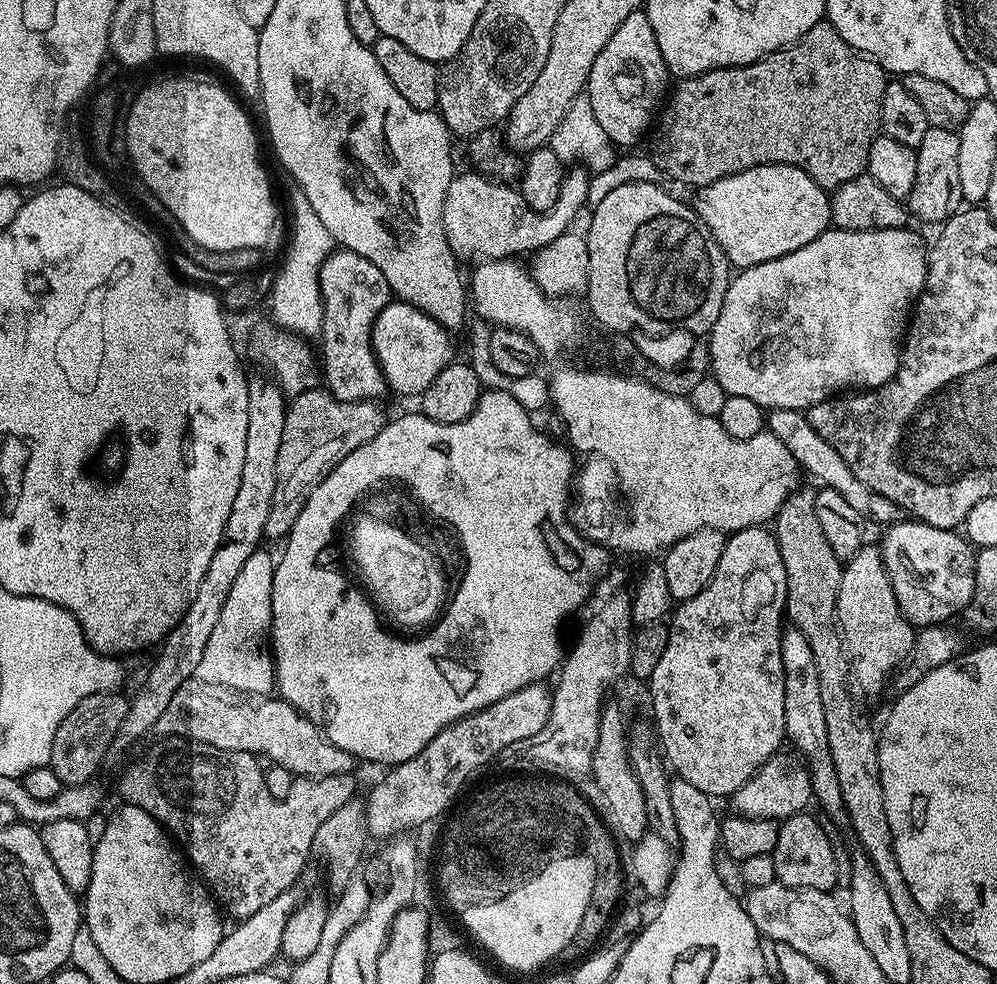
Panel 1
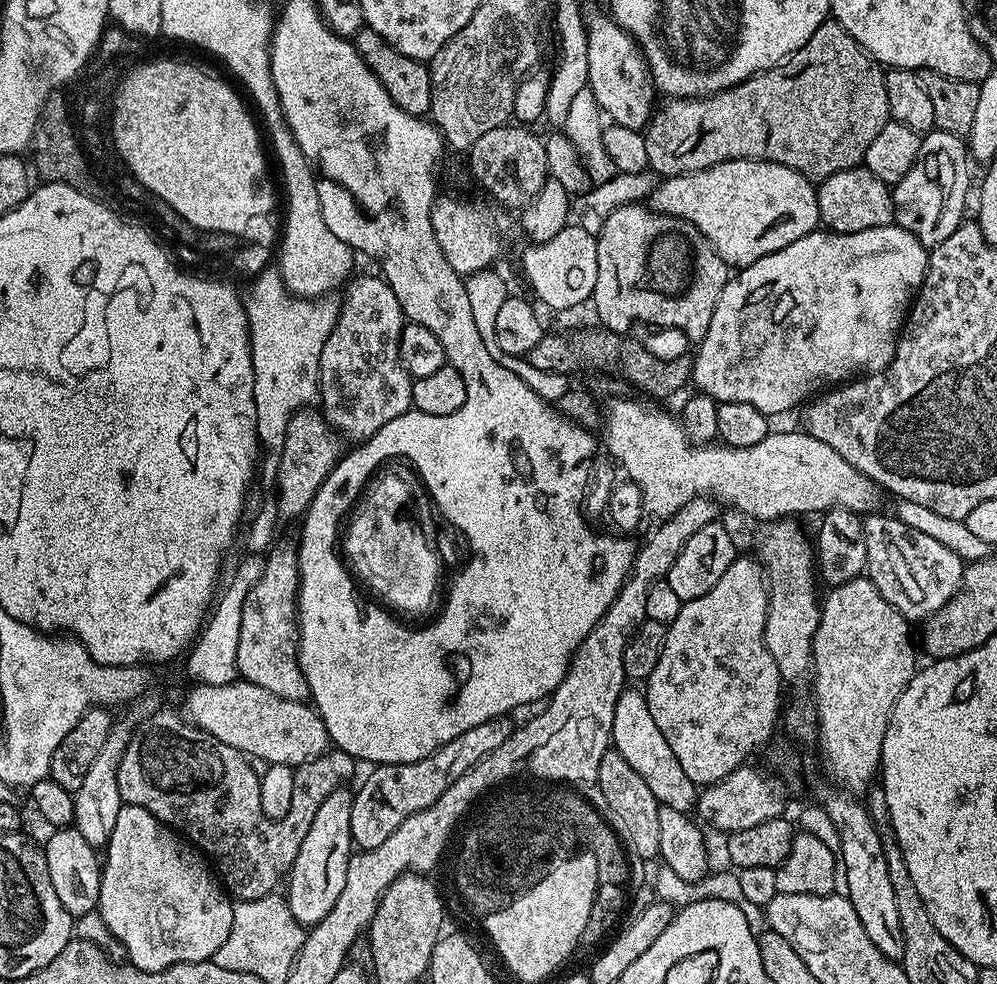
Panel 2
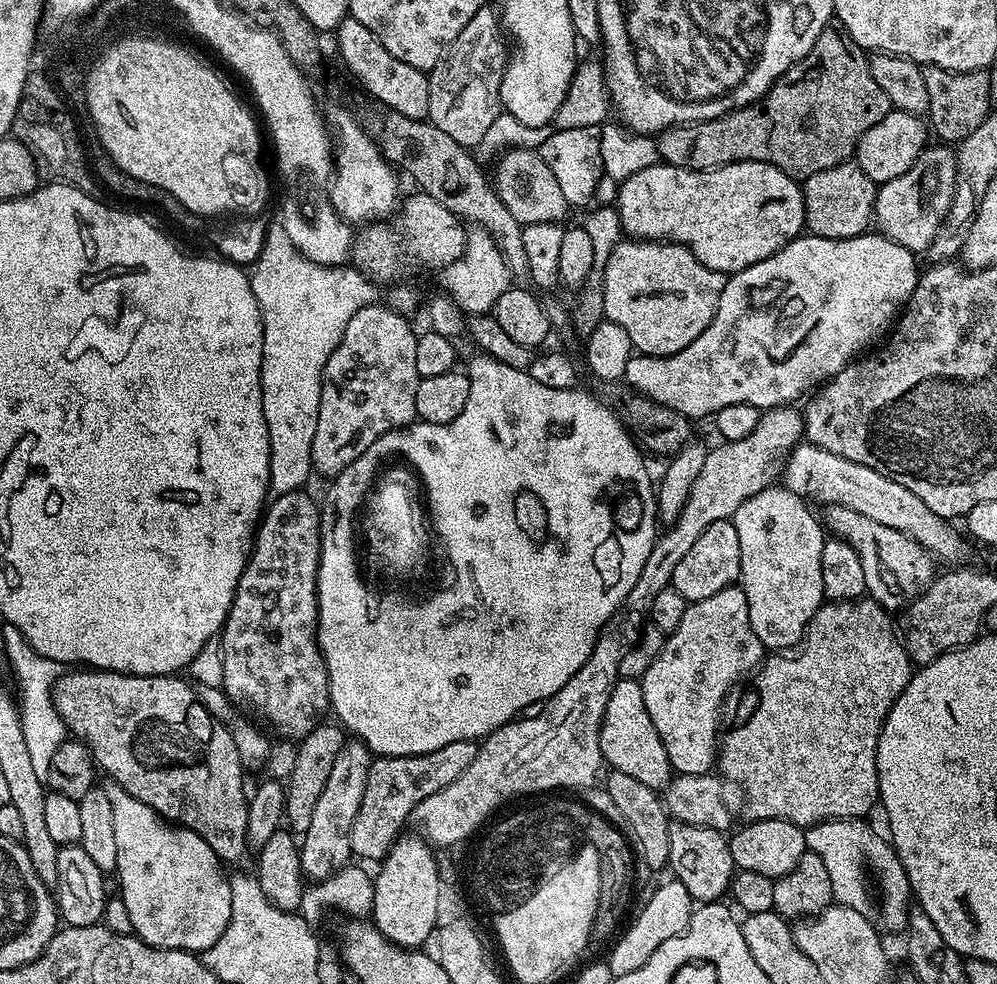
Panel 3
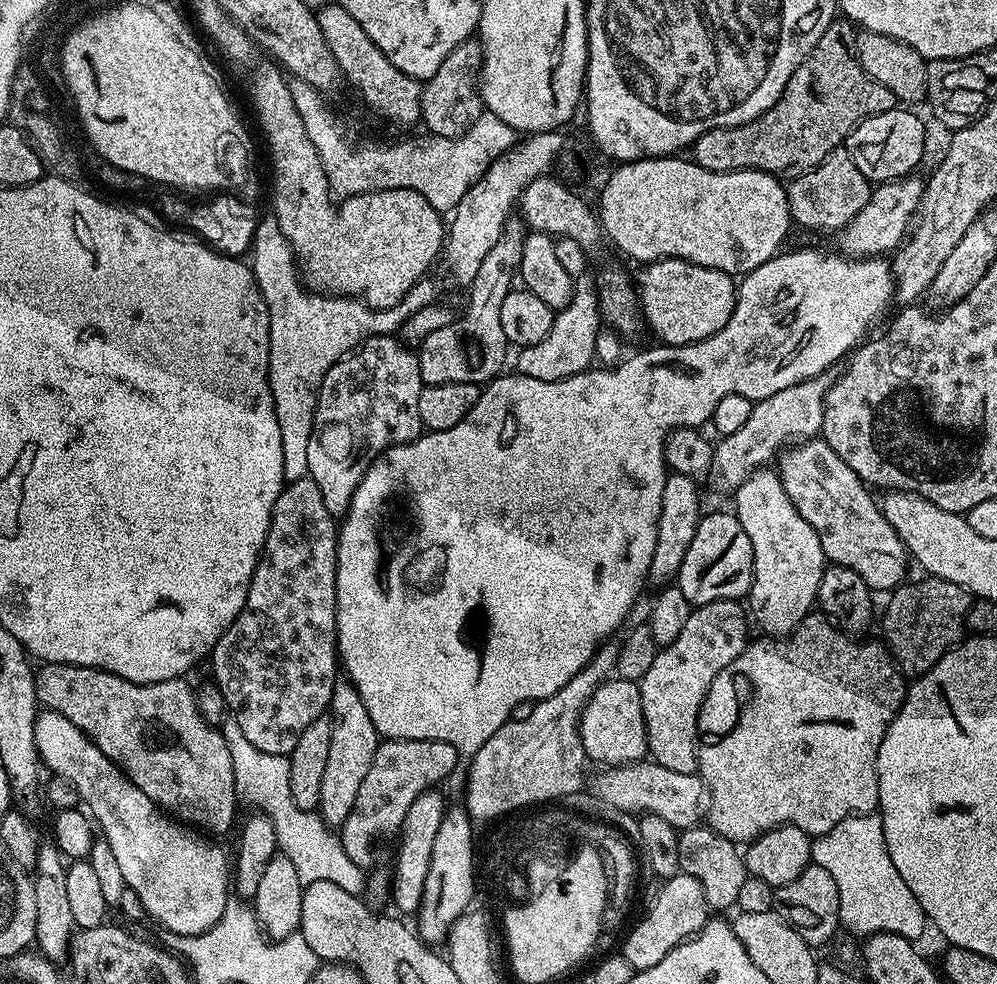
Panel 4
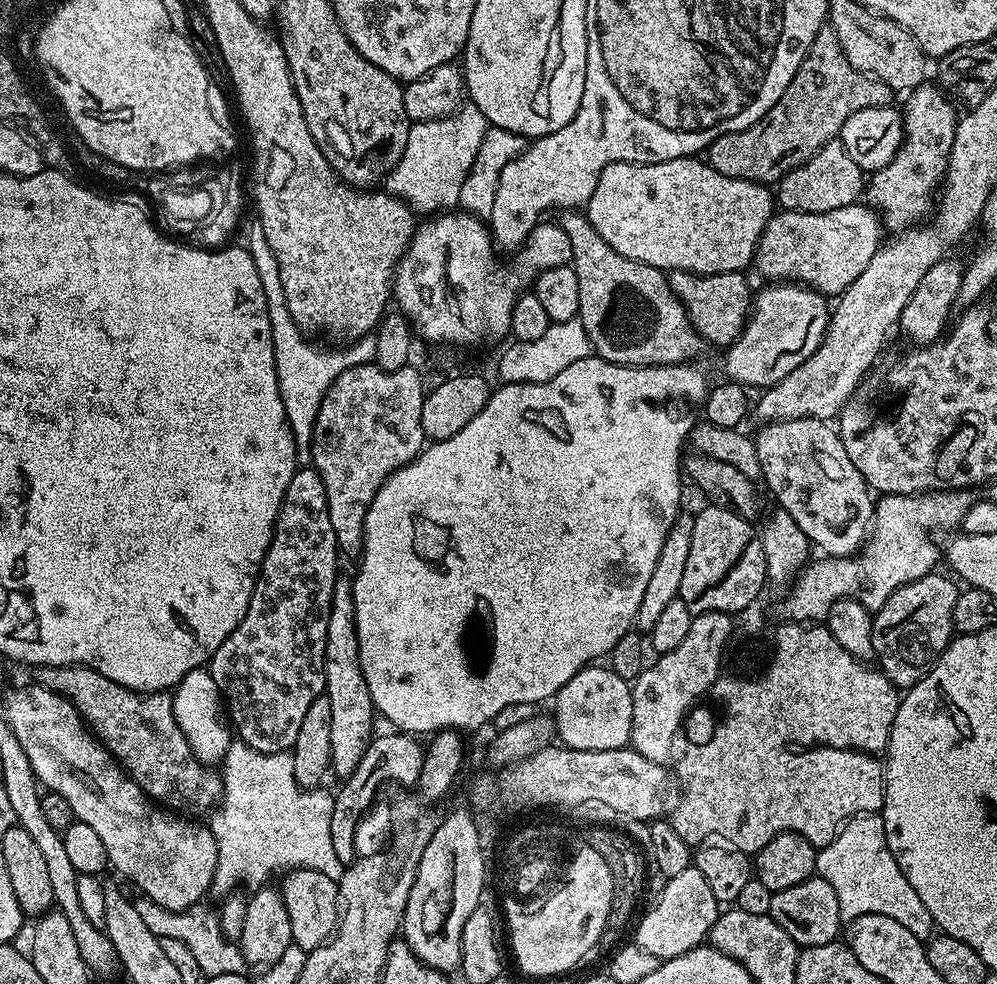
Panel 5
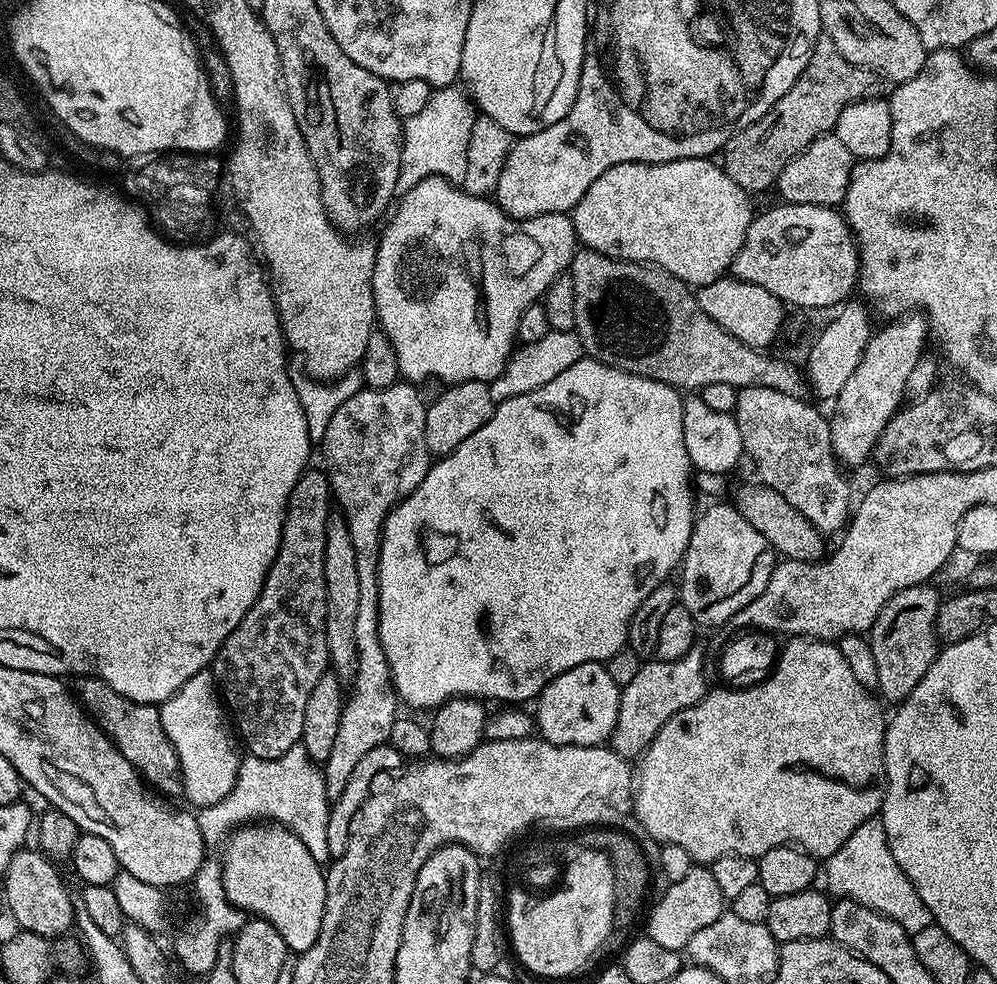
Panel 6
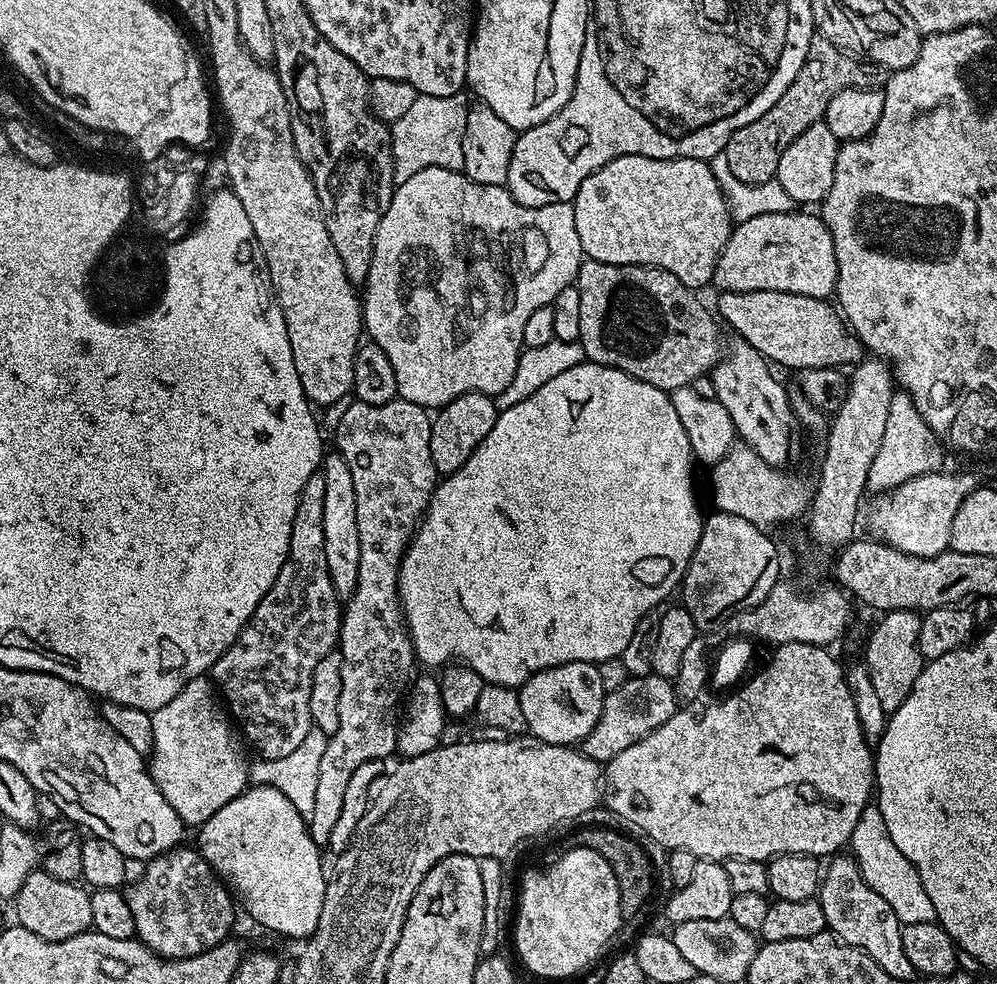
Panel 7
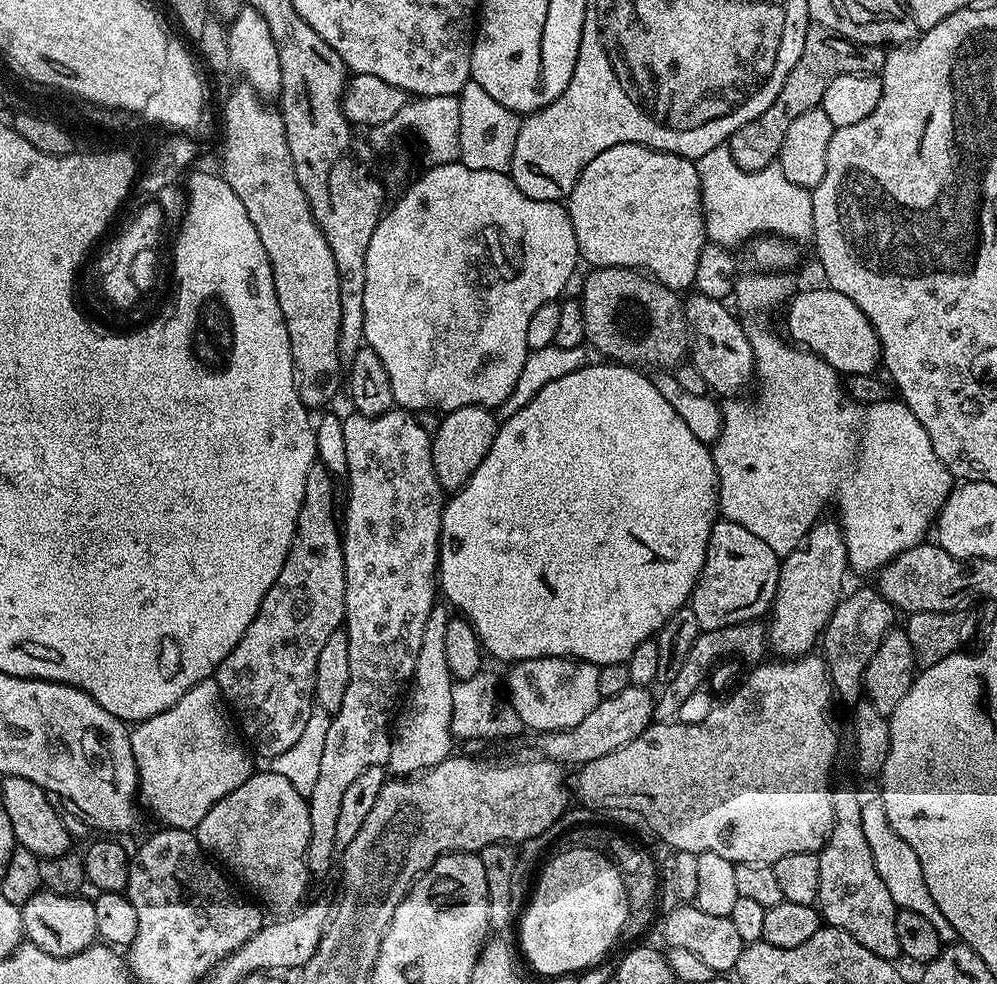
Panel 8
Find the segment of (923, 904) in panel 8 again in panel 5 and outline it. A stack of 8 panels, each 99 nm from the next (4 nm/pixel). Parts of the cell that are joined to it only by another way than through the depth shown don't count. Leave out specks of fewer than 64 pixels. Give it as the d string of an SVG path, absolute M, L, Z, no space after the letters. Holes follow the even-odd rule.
M862 812L840 825L836 837L816 853L815 875L821 876L834 889L838 898L841 921L847 922L862 914L886 914L914 934L927 941L933 935L934 925L930 910L922 906L922 898L914 894L914 886L906 882L906 874L894 862L890 846L886 846L886 826L883 815Z

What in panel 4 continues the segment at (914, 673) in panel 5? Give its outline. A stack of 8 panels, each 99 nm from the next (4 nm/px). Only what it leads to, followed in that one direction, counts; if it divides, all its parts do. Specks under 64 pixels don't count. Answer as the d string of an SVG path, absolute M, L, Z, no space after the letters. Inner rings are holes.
M923 578L924 580L916 580L911 582L905 582L900 585L899 588L895 589L887 597L888 609L884 612L884 637L882 637L882 643L887 648L888 653L891 654L892 659L896 662L896 667L904 673L905 677L908 678L919 678L924 676L938 663L938 661L944 657L952 648L955 648L957 644L961 643L966 636L966 625L968 623L968 609L970 607L970 596L969 593L965 592L964 589L957 586L954 582L946 582L945 580L937 580L935 578Z

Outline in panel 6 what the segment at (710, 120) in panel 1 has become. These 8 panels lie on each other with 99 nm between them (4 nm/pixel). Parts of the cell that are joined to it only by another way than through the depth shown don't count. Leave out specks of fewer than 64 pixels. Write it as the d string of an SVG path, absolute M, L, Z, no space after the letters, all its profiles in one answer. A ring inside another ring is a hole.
M821 34L814 42L806 70L798 74L794 86L774 102L774 106L762 118L750 126L738 130L724 144L722 167L742 190L750 194L764 192L775 185L782 170L799 152L806 150L810 142L820 136L829 135L838 122L838 114L859 100L879 100L891 97L893 81L884 79L868 68L846 62L838 46L829 36Z

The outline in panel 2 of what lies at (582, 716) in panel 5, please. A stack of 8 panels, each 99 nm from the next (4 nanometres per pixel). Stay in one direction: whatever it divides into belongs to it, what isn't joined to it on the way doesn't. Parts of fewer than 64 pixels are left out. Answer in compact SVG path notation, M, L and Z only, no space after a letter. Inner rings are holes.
M636 686L625 687L618 698L618 706L614 706L614 726L612 727L611 747L634 766L634 771L654 790L654 798L658 798L660 805L665 804L674 810L691 813L695 809L698 799L698 785L690 782L682 771L678 758L674 758L674 750L666 742L662 730L654 722L654 714L650 714L647 695L640 692Z

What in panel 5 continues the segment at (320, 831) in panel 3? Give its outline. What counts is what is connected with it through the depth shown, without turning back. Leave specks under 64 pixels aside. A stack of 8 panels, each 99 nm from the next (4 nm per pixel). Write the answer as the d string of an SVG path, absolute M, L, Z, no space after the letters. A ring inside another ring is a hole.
M342 574L336 578L334 584L324 655L324 696L330 702L331 771L335 775L337 772L337 777L340 778L354 774L358 762L362 762L362 754L366 754L368 744L374 735L372 729L374 709L370 698L370 686L366 686L366 674L362 674L360 658L352 579Z

